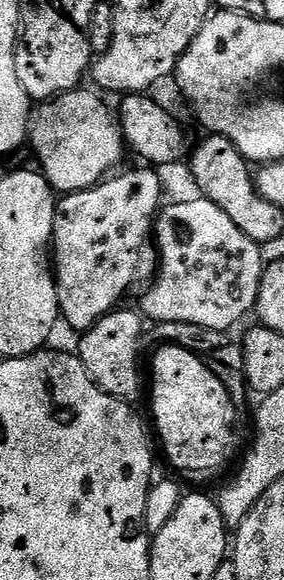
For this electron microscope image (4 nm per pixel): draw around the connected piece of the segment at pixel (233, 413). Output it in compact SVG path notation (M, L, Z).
M165 345L153 357L153 421L165 444L165 453L177 469L185 473L209 473L217 469L233 453L233 424L239 410L233 406L227 387L211 375L208 364L181 345Z

